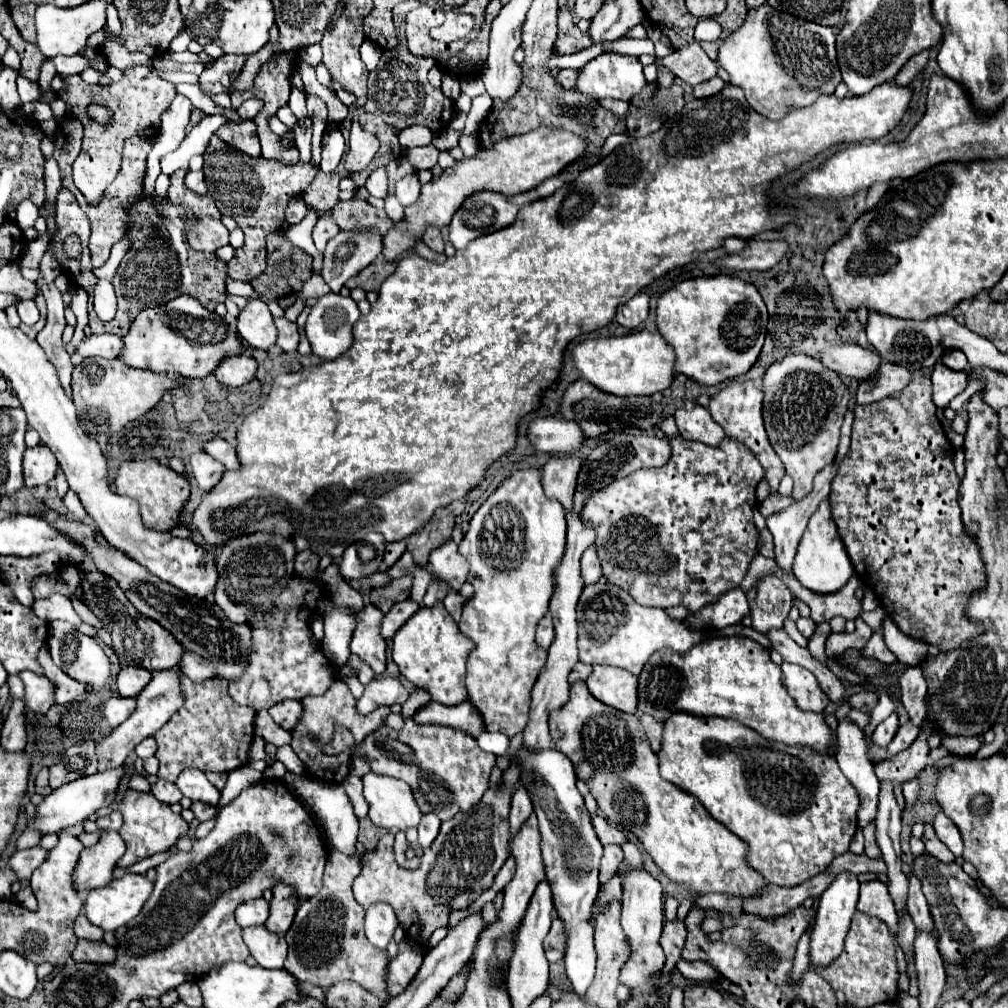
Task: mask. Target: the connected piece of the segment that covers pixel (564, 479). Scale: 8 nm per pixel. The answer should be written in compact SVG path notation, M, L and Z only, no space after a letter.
M573 455L551 457L543 467L545 495L561 501L563 507L571 509L579 469L581 469L581 459L579 457L573 457Z

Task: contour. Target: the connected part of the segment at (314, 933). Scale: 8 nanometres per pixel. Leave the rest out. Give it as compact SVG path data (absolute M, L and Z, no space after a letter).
M339 851L329 853L321 891L299 905L293 925L285 935L289 943L285 971L289 971L299 983L319 987L331 987L347 979L357 981L379 999L385 999L385 967L389 955L387 951L373 947L363 933L365 909L355 903L351 893L351 883L359 873L361 857L349 857Z

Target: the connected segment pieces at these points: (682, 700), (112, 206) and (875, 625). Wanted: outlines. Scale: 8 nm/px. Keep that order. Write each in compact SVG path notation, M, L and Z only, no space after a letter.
M741 635L731 637L715 637L705 639L697 645L693 645L685 653L661 649L649 657L645 663L641 675L639 675L639 703L637 703L637 715L647 713L655 717L659 723L665 723L675 713L689 713L689 715L701 715L701 717L723 717L723 719L735 719L765 739L781 741L787 745L799 745L809 747L813 751L819 751L821 755L837 755L837 737L827 725L823 713L813 711L801 711L795 703L795 699L785 691L785 685L779 677L781 667L775 665L769 659L769 651L761 647L757 641Z
M131 137L125 141L125 149L123 149L123 167L119 171L119 177L115 179L115 183L105 191L105 197L101 199L101 203L97 207L91 207L91 239L89 239L89 249L91 249L91 261L93 267L101 267L107 259L109 259L109 251L111 247L123 237L125 233L125 221L127 221L127 209L133 205L133 201L141 195L143 189L143 177L145 177L145 159L147 153L153 147L153 139L147 137Z
M879 606L877 609L865 613L861 613L861 618L869 624L873 631L877 631L881 628L883 619L886 616L885 609Z

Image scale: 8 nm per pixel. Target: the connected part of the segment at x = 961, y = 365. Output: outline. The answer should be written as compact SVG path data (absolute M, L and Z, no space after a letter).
M957 349L947 351L947 353L941 357L941 361L943 361L943 365L947 365L947 367L953 369L953 371L965 371L967 365L969 365L965 353L963 353L963 351L957 351Z

